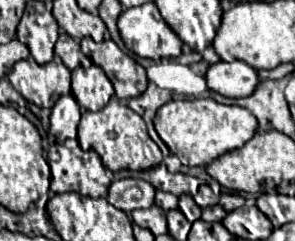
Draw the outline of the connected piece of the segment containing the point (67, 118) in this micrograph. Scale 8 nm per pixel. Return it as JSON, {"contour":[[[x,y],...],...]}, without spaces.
{"contour":[[[62,96],[50,114],[50,132],[64,142],[68,138],[76,138],[76,128],[80,122],[80,106],[72,96]]]}

